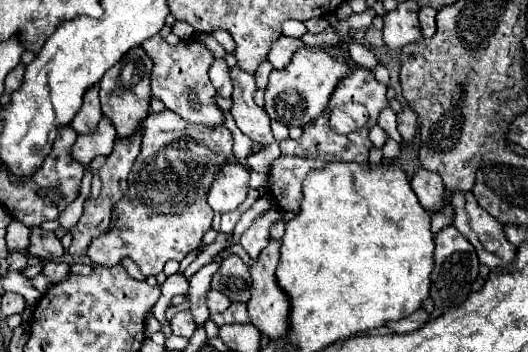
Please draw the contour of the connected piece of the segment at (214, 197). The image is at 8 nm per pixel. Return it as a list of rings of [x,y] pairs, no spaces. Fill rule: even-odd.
[[[228,161],[222,165],[220,173],[212,181],[208,191],[208,205],[216,213],[234,211],[248,195],[248,171],[238,161]]]

